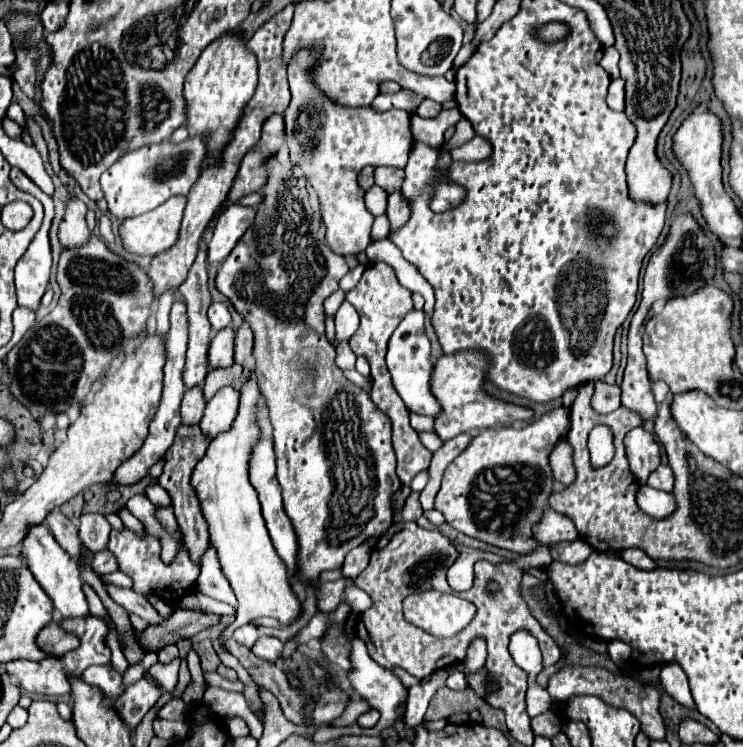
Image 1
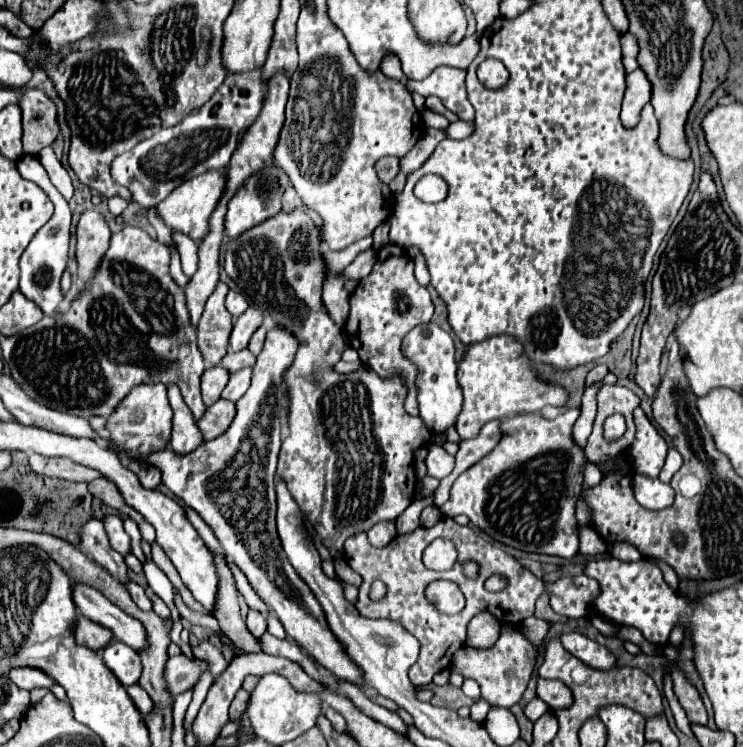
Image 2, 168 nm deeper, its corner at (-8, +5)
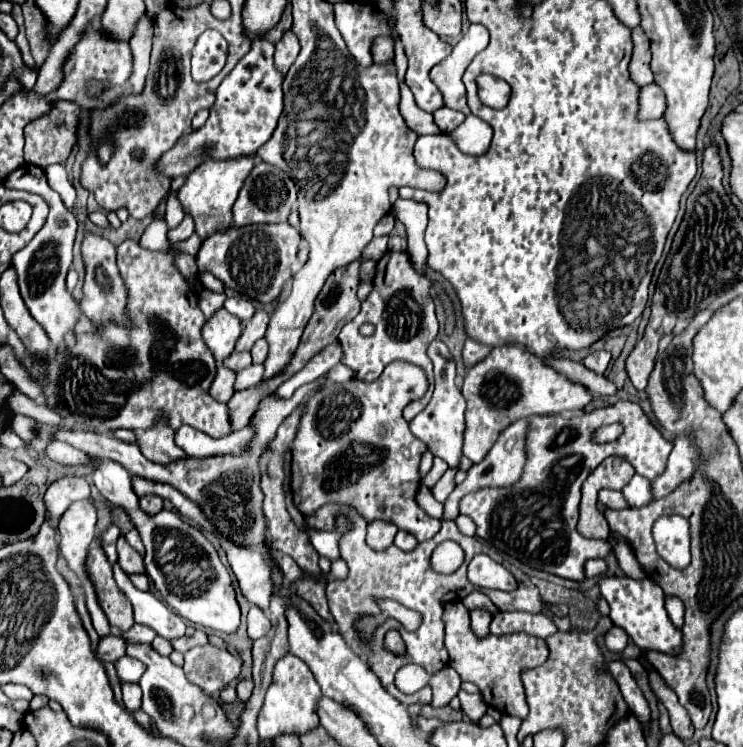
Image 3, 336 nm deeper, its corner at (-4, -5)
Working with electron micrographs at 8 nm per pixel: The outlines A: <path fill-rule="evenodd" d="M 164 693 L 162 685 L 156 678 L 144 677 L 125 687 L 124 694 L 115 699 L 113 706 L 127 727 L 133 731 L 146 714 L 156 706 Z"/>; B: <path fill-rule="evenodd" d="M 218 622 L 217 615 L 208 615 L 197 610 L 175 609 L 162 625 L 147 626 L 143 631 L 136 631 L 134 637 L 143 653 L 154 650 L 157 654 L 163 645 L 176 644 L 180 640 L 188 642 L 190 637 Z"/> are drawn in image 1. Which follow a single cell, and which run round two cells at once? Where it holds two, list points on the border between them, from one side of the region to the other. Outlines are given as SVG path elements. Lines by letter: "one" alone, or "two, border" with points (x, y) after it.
A: one
B: one

